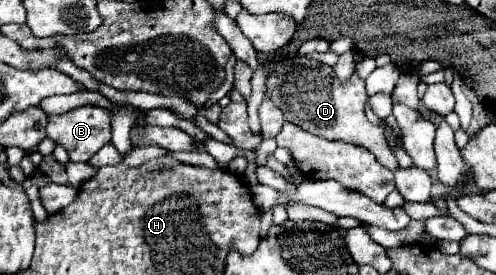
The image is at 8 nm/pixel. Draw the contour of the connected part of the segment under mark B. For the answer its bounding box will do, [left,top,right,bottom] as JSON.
[48,106,112,162]

